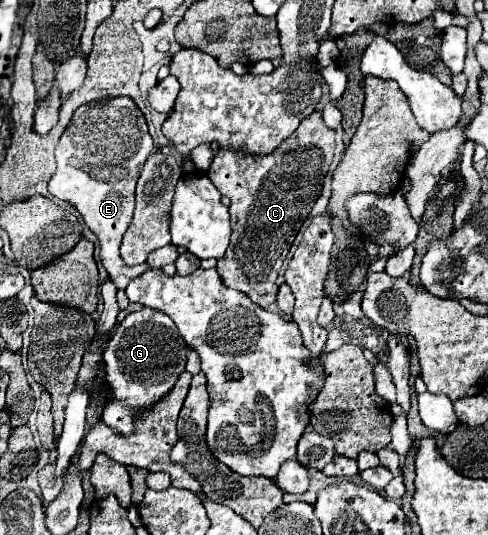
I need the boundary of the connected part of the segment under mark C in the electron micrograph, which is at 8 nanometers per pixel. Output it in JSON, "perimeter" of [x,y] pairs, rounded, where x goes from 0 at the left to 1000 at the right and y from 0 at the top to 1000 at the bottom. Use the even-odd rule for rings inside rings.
{"perimeter":[[[650,206],[637,217],[629,217],[613,232],[613,239],[555,288],[514,292],[514,288],[486,288],[477,280],[449,277],[445,292],[432,303],[432,314],[424,318],[424,329],[441,344],[441,351],[473,374],[473,385],[469,385],[473,426],[477,426],[473,456],[465,464],[465,475],[445,490],[445,508],[461,535],[502,546],[535,576],[547,576],[551,568],[564,564],[564,553],[568,553],[564,523],[568,523],[572,501],[621,411],[633,404],[641,381],[650,378],[658,363],[662,333],[674,321],[674,310],[682,303],[682,280],[686,280],[686,247],[666,236],[658,209]]]}

